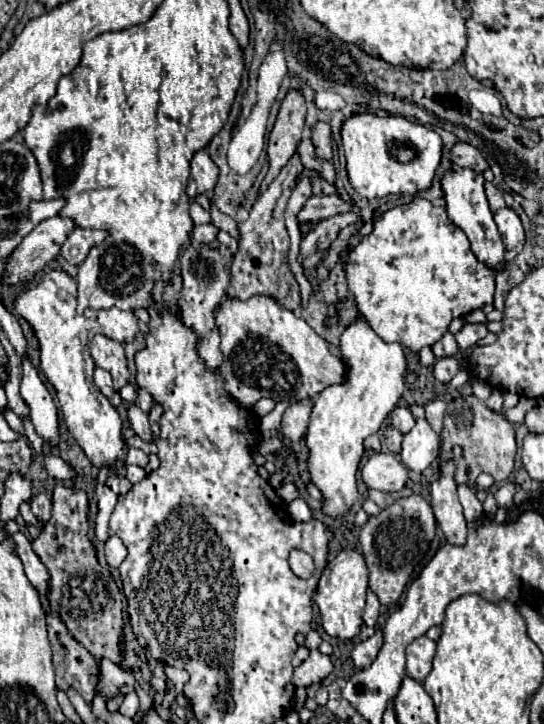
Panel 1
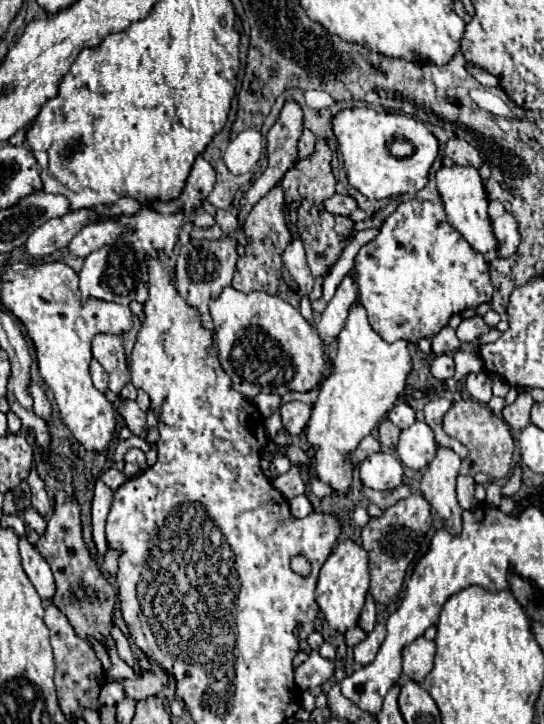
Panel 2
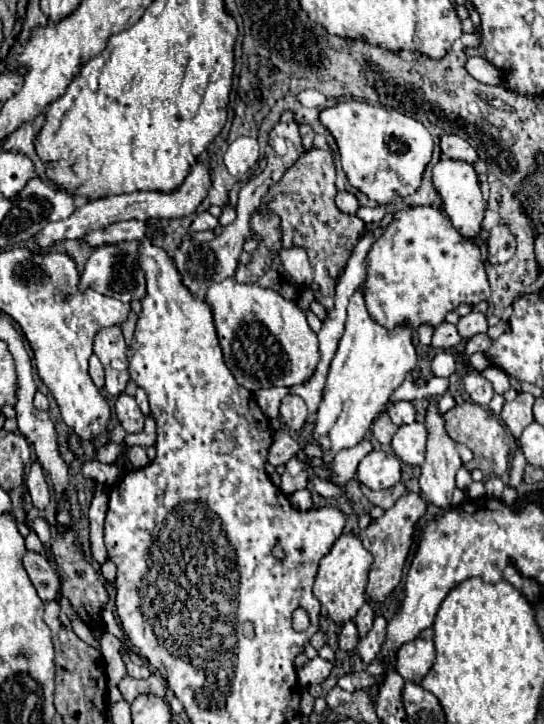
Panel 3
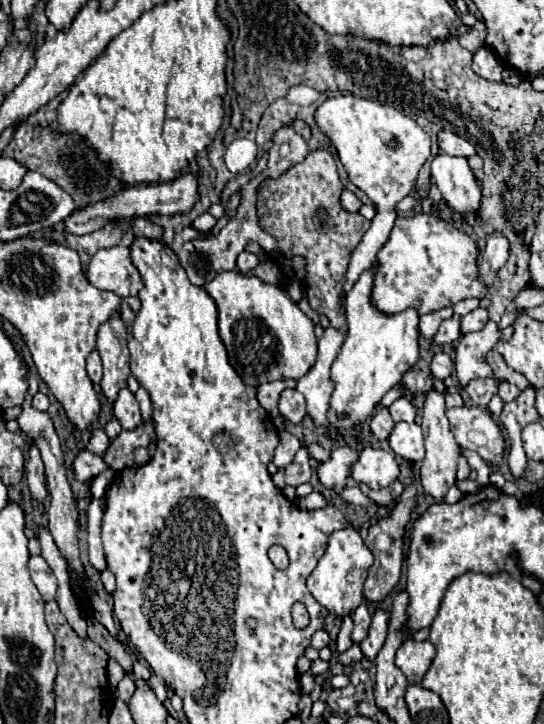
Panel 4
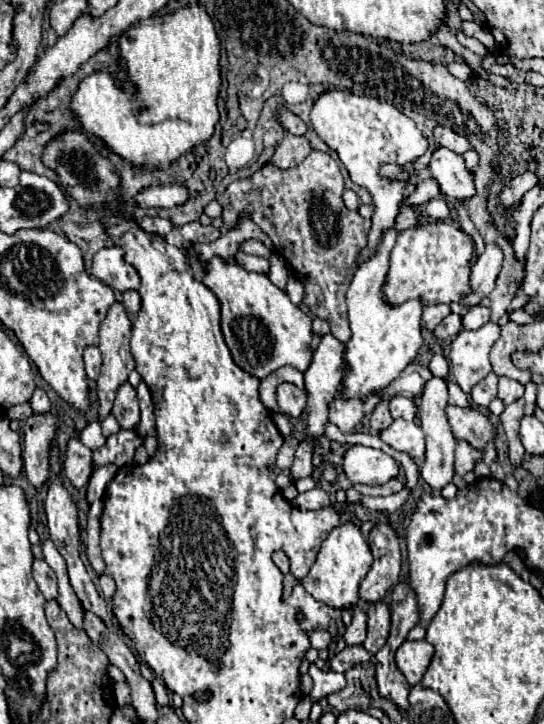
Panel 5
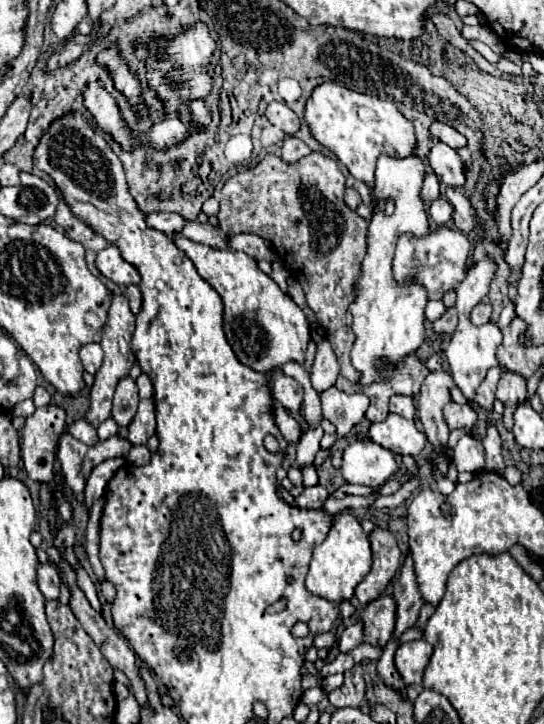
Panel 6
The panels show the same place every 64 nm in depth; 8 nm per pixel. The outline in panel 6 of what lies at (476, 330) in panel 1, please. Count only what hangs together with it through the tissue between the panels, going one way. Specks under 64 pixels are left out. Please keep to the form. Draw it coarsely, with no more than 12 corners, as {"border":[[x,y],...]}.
{"border":[[476,304],[470,320],[476,326],[490,322],[492,306]]}

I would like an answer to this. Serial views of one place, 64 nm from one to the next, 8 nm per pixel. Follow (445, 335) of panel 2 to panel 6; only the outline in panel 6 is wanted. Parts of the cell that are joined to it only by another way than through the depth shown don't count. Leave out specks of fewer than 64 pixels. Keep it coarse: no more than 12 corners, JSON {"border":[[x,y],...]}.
{"border":[[455,307],[434,320],[436,332],[452,334],[458,323]]}

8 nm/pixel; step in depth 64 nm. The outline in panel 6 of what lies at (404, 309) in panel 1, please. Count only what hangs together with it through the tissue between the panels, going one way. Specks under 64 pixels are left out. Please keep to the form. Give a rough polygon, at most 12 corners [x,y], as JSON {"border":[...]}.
{"border":[[448,226],[400,236],[394,278],[442,300],[466,276],[470,242]]}

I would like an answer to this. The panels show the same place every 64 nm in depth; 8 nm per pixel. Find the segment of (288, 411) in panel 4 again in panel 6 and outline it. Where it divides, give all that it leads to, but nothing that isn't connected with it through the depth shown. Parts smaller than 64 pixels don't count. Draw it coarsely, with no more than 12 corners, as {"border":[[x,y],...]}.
{"border":[[274,368],[272,396],[290,412],[302,406],[302,386]]}

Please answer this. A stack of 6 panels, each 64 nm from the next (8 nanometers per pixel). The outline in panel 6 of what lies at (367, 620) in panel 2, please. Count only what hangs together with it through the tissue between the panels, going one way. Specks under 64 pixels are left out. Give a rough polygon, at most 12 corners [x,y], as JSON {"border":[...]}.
{"border":[[362,624],[348,626],[338,640],[338,650],[354,650],[362,644]]}

